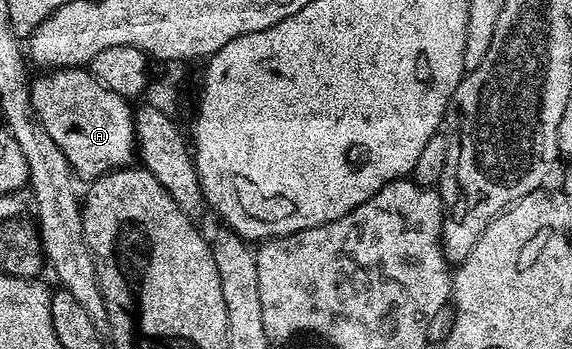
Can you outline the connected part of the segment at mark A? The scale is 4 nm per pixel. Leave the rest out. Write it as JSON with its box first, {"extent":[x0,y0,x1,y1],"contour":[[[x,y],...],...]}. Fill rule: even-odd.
{"extent":[31,67,137,182],"contour":[[[83,67],[57,68],[45,71],[40,77],[31,81],[32,101],[34,110],[50,138],[66,154],[68,165],[72,167],[77,177],[85,176],[85,181],[91,182],[97,176],[105,176],[117,168],[126,168],[133,163],[137,155],[137,142],[135,122],[133,120],[134,108],[125,97],[114,94],[106,86],[102,86],[92,77],[91,71]]]}

